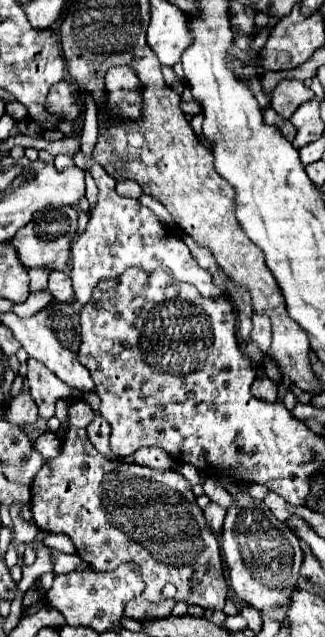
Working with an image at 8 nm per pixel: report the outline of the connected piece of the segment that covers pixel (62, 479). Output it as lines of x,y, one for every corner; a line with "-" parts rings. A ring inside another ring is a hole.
73,400
69,404
69,422
67,422
67,430
65,430
65,438
61,442
61,452
59,452
59,458
55,460
49,460
41,466
41,470
37,472
33,484
31,484
31,512
33,512
33,522
37,524
39,530
43,532
57,532
57,534
67,534
75,548
77,548
77,554
81,556
83,562
89,564
89,568
93,568
95,572
111,572
113,568
119,568
121,564
135,564
137,570
141,572
143,580
145,580
145,590
139,598
131,600
127,606
125,606
125,616
127,618
133,618
133,620
159,620
159,618
165,618
171,614
173,606
181,600
185,600
189,606
195,604
195,606
201,606
201,608
211,608
211,610
223,610
223,604
225,604
225,598
227,598
227,580
225,580
225,574
223,574
223,560
221,560
221,550
219,550
219,542
217,538
213,536
213,532
207,528
207,522
203,518
203,510
197,506
195,502
195,494
191,492
191,484
179,474
179,472
161,472
161,470
153,470
153,468
145,468
145,466
137,466
137,464
121,464
119,460
109,460
105,458
103,454
99,454
93,444
89,442
87,438
87,424
95,418
91,406
85,402
85,400
-
167,582
173,582
175,588
177,588
177,594
175,598
171,600
163,600
161,598
161,590

